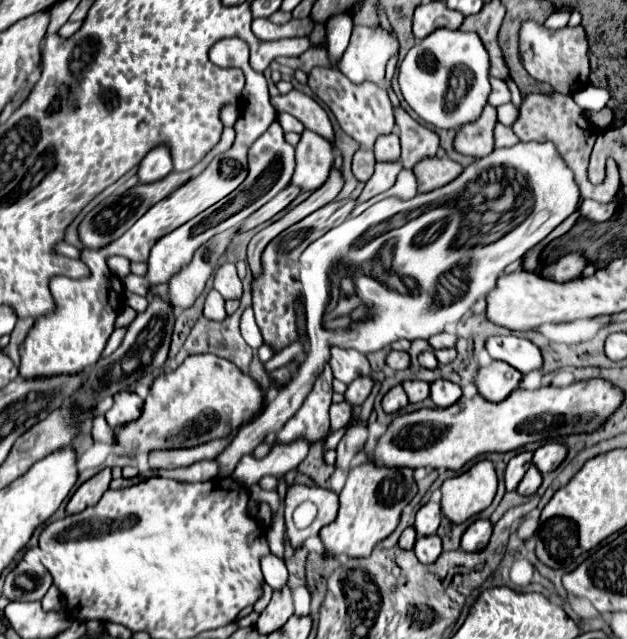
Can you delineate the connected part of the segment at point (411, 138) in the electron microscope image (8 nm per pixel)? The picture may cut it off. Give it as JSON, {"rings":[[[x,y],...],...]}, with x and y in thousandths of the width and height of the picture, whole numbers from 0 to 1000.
{"rings":[[[640,166],[630,169],[630,197],[640,216],[640,257],[646,263],[659,263],[671,247],[697,241],[700,213],[662,191]]]}

